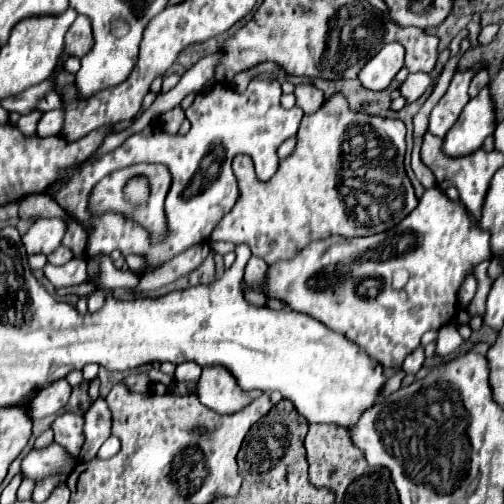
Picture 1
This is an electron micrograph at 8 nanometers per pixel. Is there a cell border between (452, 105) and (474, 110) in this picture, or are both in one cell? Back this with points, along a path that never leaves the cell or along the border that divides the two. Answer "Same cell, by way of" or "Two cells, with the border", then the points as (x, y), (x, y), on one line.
Two cells, with the border (443, 139), (460, 117), (464, 106), (470, 101), (471, 97)

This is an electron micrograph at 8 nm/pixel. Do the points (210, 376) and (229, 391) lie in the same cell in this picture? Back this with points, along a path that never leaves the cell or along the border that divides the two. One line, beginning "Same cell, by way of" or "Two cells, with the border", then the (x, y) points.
Same cell, by way of (218, 398)

